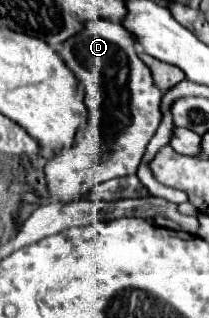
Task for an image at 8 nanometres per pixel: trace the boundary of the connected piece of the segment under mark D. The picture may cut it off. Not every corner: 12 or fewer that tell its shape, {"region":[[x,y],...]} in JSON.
{"region":[[119,23],[61,43],[89,115],[43,173],[73,203],[137,173],[163,93]]}

